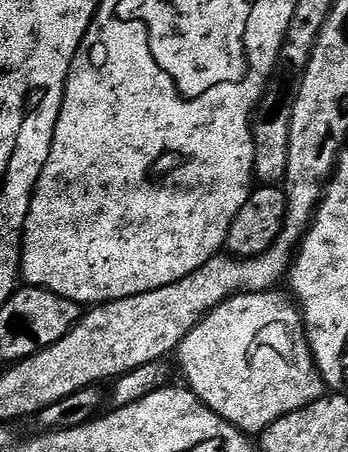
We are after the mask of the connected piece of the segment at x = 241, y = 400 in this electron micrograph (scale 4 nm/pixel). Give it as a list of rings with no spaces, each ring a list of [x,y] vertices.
[[[278,292],[229,295],[192,323],[176,351],[188,390],[245,433],[263,431],[278,416],[299,411],[326,391],[304,338],[297,304]]]

